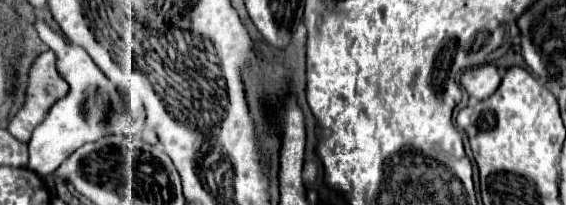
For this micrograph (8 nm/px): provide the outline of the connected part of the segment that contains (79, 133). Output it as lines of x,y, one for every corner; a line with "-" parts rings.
35,20
35,30
39,38
55,52
57,68
63,80
69,84
69,92
57,100
43,122
35,128
33,138
29,142
29,166
39,176
49,176
59,168
59,164
71,156
79,146
85,142
95,142
103,136
103,122
107,120
107,106
101,98
101,86
107,86
107,76
97,68
91,56
77,44
71,44
61,34
57,34
49,24
43,20

